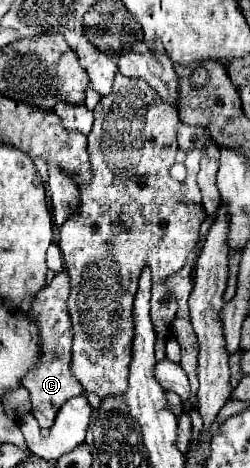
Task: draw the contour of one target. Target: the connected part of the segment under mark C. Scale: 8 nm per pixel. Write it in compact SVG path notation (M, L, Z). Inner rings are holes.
M66 271L56 273L50 285L46 285L36 299L32 301L32 307L28 311L28 317L32 317L38 325L40 335L40 359L26 373L26 381L22 381L22 387L28 389L30 401L32 401L32 415L40 423L40 427L52 427L56 413L60 407L74 395L80 395L84 389L76 381L76 377L70 371L70 355L72 355L72 323L66 309L66 299L70 293L70 277Z

